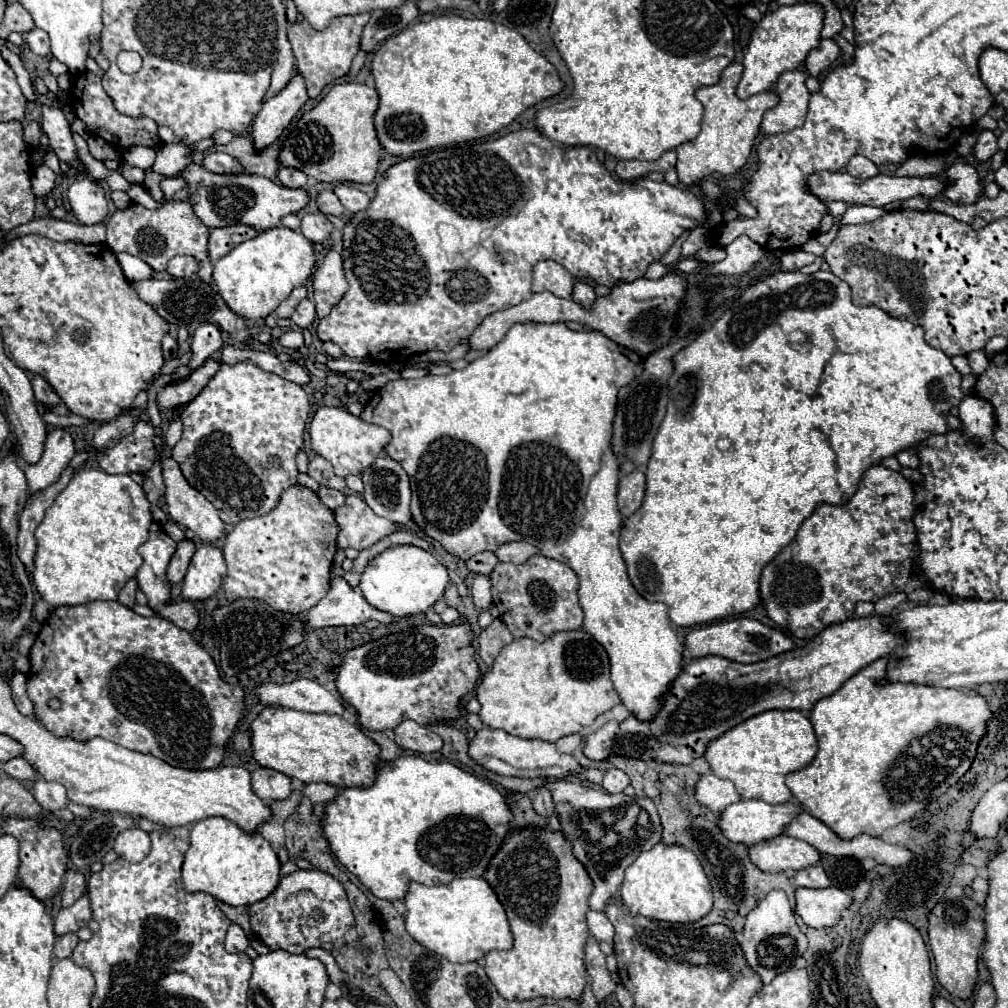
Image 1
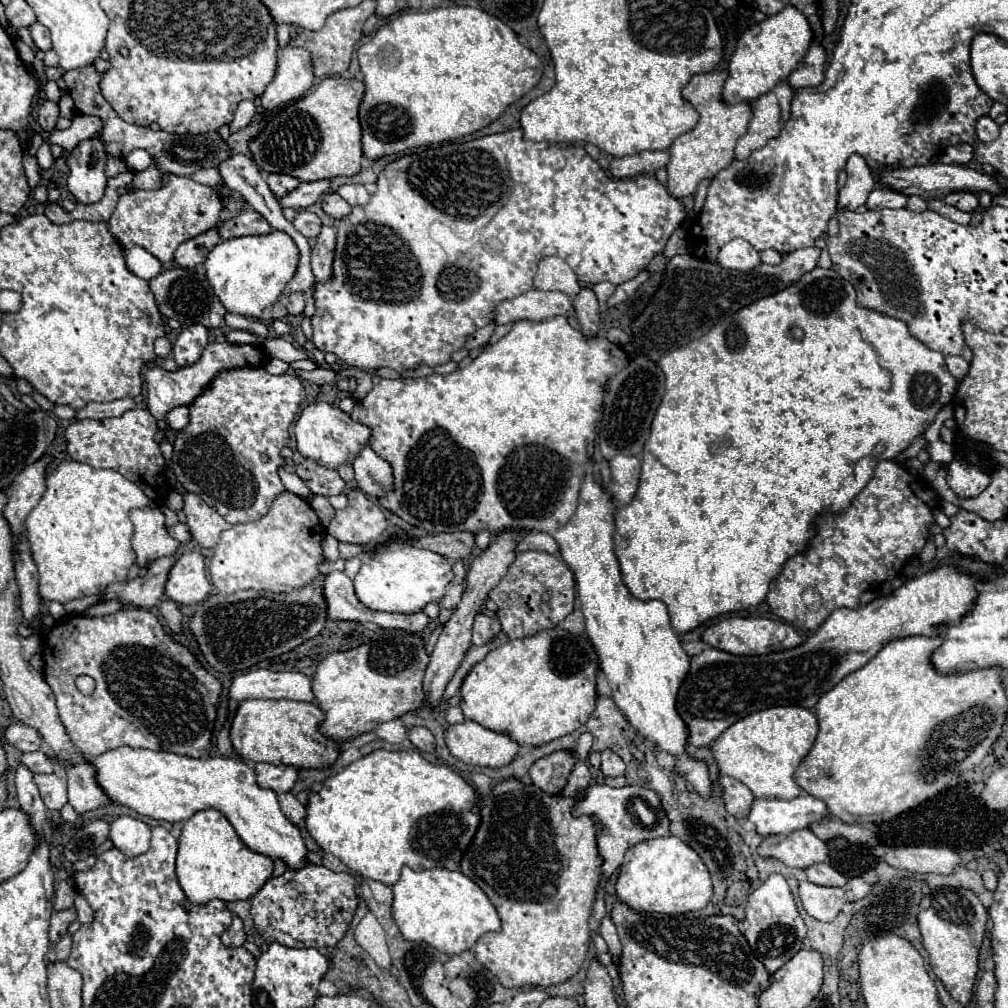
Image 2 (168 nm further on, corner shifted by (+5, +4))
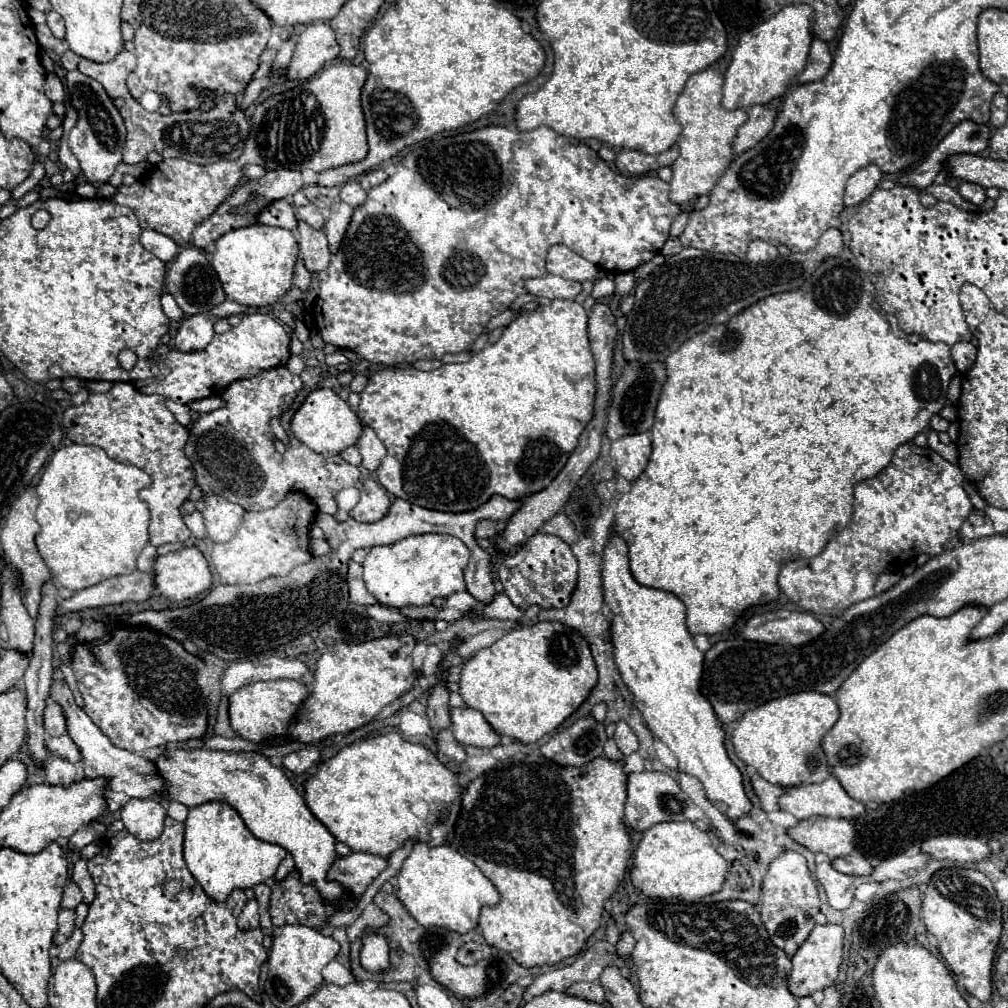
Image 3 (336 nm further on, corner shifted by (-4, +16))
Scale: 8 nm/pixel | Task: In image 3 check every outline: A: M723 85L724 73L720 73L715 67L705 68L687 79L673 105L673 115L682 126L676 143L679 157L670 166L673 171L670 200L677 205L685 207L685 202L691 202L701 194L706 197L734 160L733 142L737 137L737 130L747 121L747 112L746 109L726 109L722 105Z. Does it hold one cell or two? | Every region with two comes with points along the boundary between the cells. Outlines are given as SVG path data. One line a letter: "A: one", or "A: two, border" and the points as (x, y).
A: one

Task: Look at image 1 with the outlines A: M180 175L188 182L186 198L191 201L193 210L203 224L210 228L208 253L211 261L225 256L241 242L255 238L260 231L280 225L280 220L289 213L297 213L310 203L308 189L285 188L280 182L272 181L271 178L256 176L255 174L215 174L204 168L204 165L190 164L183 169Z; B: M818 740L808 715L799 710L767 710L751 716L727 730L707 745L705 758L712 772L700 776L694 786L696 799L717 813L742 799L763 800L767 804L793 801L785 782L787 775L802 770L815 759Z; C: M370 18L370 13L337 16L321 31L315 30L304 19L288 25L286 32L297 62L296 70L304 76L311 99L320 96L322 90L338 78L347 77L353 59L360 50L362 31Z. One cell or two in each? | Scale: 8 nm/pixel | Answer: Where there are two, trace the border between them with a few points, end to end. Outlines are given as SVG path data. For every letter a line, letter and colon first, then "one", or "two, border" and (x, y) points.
A: two, border (210, 229), (233, 223), (246, 223), (259, 231)
B: two, border (712, 773), (718, 777), (728, 779), (742, 798)
C: one

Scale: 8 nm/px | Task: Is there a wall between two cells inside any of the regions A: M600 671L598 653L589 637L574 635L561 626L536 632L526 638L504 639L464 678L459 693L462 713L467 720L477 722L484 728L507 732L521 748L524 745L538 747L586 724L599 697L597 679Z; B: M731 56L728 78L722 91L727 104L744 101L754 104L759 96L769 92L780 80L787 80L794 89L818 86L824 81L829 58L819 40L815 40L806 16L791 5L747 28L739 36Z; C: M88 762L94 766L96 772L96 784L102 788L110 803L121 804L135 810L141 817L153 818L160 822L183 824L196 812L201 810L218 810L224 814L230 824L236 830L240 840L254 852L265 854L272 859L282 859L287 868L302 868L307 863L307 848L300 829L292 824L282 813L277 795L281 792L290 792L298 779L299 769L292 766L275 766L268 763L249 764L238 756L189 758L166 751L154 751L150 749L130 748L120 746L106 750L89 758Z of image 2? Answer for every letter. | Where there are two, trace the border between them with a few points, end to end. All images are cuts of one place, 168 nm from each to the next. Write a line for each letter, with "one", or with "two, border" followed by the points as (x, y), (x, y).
A: one
B: two, border (814, 39), (801, 59), (787, 79)
C: two, border (252, 765), (256, 783), (260, 787), (272, 789), (277, 794)

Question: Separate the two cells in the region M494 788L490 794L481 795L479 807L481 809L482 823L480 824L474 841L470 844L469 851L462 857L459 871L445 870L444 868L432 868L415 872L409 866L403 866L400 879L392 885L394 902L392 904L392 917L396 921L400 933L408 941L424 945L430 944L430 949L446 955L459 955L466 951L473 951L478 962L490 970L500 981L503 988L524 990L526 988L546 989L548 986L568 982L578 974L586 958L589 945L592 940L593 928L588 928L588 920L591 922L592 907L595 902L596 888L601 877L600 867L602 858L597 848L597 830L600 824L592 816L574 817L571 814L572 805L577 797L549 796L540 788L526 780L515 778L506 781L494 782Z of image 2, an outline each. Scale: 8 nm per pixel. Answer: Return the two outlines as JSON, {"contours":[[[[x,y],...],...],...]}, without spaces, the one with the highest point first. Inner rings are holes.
{"contours":[[[[515,778],[494,782],[493,787],[490,794],[481,795],[479,807],[481,809],[482,823],[476,835],[474,835],[474,841],[470,844],[469,851],[465,852],[465,856],[462,857],[459,871],[462,871],[470,880],[476,882],[486,896],[488,896],[490,902],[494,904],[501,918],[501,927],[499,932],[488,932],[480,936],[476,941],[473,954],[480,964],[484,965],[486,969],[490,970],[496,976],[503,988],[524,990],[526,988],[536,987],[544,990],[548,986],[562,984],[574,978],[581,969],[589,950],[588,944],[592,940],[593,928],[592,926],[588,928],[588,920],[590,922],[592,920],[592,907],[595,902],[596,888],[601,877],[600,867],[602,858],[600,858],[596,844],[597,830],[601,829],[601,827],[592,816],[574,817],[571,814],[572,805],[574,805],[577,797],[549,796],[542,792],[540,788],[535,787],[534,784]]],[[[403,866],[400,879],[392,885],[394,902],[392,904],[392,917],[396,921],[400,933],[408,941],[424,945],[430,944],[430,949],[446,955],[459,955],[475,949],[476,941],[488,932],[499,932],[501,918],[488,896],[476,882],[470,880],[462,871],[432,868],[415,872],[409,866]]]]}

